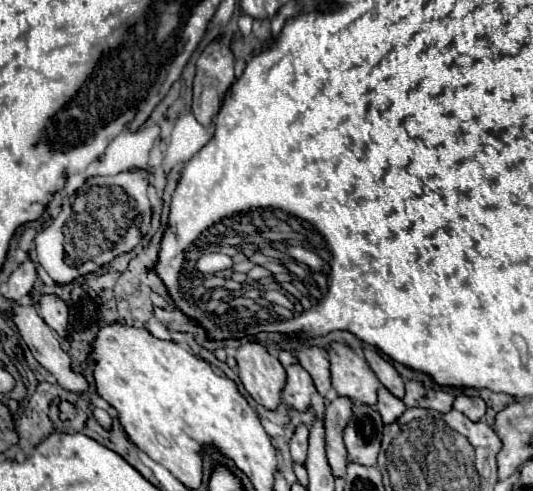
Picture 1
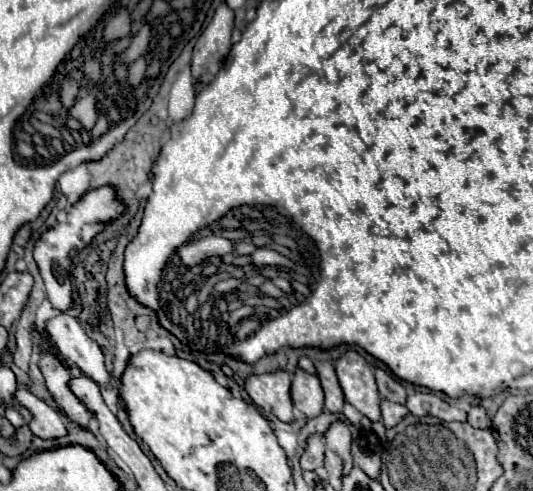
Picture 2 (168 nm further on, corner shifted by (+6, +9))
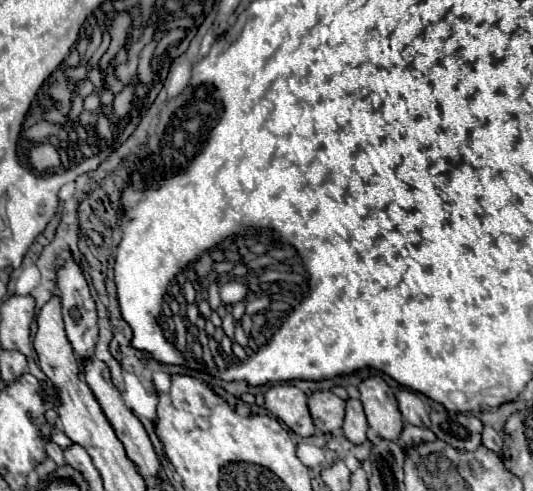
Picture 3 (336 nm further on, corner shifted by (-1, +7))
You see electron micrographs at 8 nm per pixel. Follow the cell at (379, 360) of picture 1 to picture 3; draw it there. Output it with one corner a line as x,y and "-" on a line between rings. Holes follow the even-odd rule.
401,388
395,392
395,396
397,396
397,404
405,422
415,426
429,426
429,414
425,410
425,404
415,392

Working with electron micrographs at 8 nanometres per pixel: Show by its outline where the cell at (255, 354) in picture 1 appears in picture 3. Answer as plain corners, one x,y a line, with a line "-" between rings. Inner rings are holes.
277,382
265,392
265,408
299,436
313,436
315,426
307,410
307,396
293,384

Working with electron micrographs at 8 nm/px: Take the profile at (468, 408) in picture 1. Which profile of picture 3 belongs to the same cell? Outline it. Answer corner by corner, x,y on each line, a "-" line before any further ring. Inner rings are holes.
485,426
483,428
483,436
481,436
483,440
483,446
487,446
489,450
493,450
493,452
497,452
499,456
501,456
501,450
503,450
503,440
501,440
501,436
499,436
499,432
497,430
493,430
491,426

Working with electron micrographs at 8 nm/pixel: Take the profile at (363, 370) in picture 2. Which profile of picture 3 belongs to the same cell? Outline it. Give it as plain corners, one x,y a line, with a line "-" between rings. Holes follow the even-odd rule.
375,374
375,376
367,376
357,386
357,390
361,394
361,404
363,404
369,426
379,436
397,440
403,420
401,420
401,412
397,408
397,400
391,386
387,386
387,382

